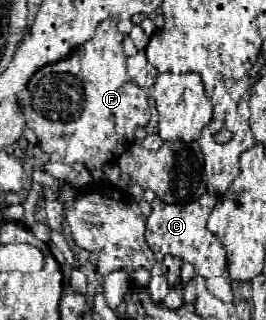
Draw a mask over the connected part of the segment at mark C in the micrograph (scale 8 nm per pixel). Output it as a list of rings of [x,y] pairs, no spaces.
[[[202,195],[200,199],[188,203],[188,205],[168,205],[160,199],[154,199],[152,203],[152,215],[146,219],[146,241],[154,253],[168,253],[174,257],[180,257],[182,261],[192,263],[198,277],[212,277],[212,275],[224,275],[224,247],[212,231],[208,231],[206,223],[208,217],[216,205],[216,195]]]

